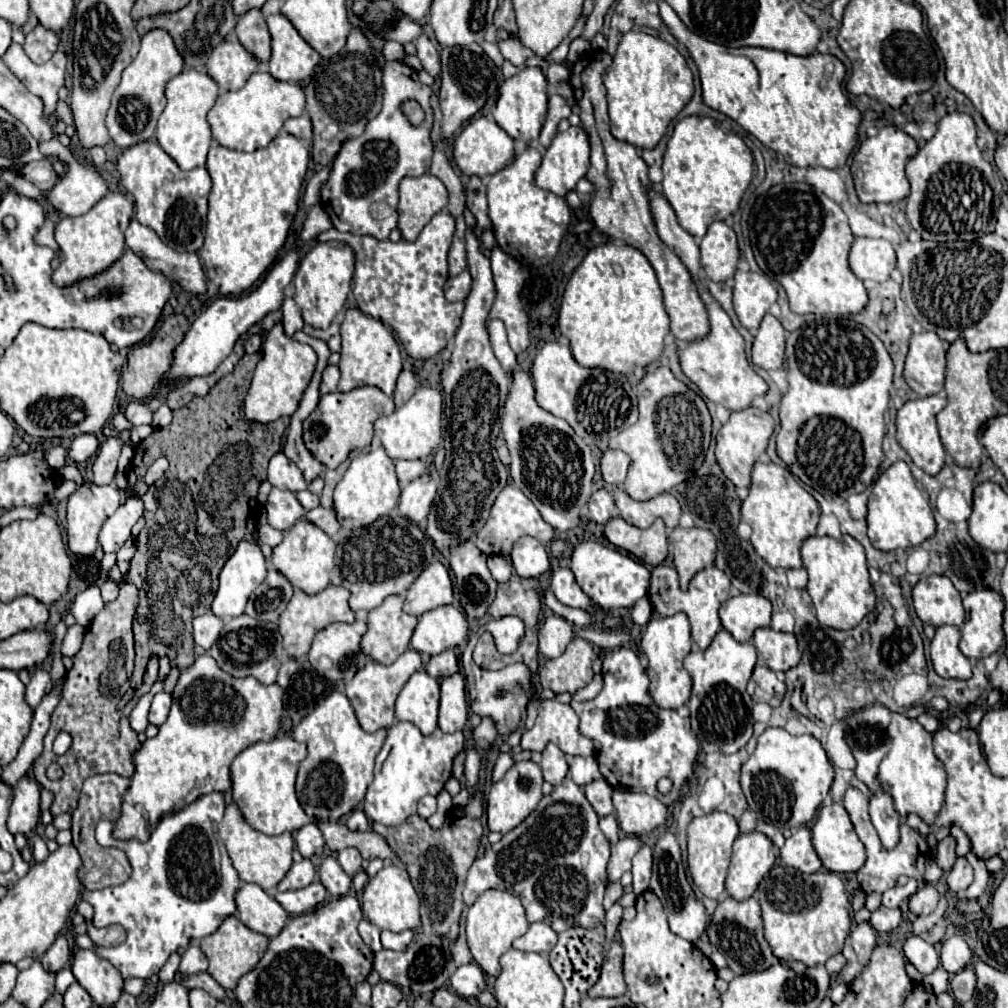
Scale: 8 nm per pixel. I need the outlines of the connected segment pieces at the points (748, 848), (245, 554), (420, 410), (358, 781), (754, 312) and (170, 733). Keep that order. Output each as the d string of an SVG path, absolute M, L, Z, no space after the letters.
M757 830L739 834L733 842L733 856L725 882L727 894L735 900L745 900L751 896L765 872L773 868L775 858L775 846L765 834Z
M243 540L235 554L225 562L221 574L219 574L219 588L211 606L211 612L219 616L221 620L231 620L235 616L241 616L245 612L245 604L253 590L263 582L265 578L265 558L261 554L261 548L255 542Z
M419 386L407 404L403 404L389 416L381 416L375 422L375 434L379 434L383 448L393 460L427 458L441 442L441 414L443 414L441 390L431 386Z
M339 690L321 700L315 710L293 728L293 738L305 742L309 750L307 758L299 764L297 798L311 820L337 822L365 798L373 780L373 758L379 754L385 736L385 728L373 734L365 732L357 722L349 698Z
M741 270L735 272L733 306L747 330L755 332L759 328L773 302L777 302L777 288L765 274Z
M209 654L197 656L189 668L181 670L181 676L173 690L173 706L169 718L159 728L159 734L155 738L149 738L145 744L141 744L139 752L135 752L135 774L131 778L131 788L123 796L121 818L115 822L115 838L127 840L131 836L139 836L139 840L147 840L151 828L155 828L155 824L159 824L165 814L177 812L207 792L229 790L233 758L259 740L275 738L283 710L283 694L285 692L277 682L265 686L253 676L233 678L221 670Z

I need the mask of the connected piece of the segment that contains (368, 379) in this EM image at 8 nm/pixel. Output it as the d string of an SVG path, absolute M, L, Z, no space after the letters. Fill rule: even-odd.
M349 308L341 324L341 338L343 338L343 348L341 348L341 362L339 362L339 370L341 370L339 392L349 392L357 386L369 384L381 388L387 396L391 396L403 362L399 344L391 328L387 328L381 320L375 320L373 316L363 314L357 308Z

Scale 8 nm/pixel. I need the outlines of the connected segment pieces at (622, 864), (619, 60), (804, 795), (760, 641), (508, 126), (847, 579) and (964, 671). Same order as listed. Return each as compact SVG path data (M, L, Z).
M625 836L615 846L611 846L611 858L607 864L607 878L605 878L607 886L617 882L623 876L623 872L627 872L631 868L631 858L639 850L639 846L641 846L641 842L635 836Z
M627 32L603 76L607 88L611 134L637 148L655 148L669 122L693 96L693 74L685 58L665 40L645 32Z
M767 728L757 738L753 756L741 768L741 786L749 808L761 820L777 828L797 828L813 820L831 788L833 774L833 766L817 738L809 734L791 736L783 728Z
M759 628L753 634L753 644L767 668L775 672L787 672L801 660L801 652L797 648L797 640L793 634L775 632L771 628Z
M523 68L515 76L507 78L499 88L497 104L493 110L495 122L517 142L531 142L539 138L541 126L547 116L547 102L549 102L549 82L541 68Z
M843 534L841 538L811 536L805 540L801 556L803 566L809 574L807 592L817 610L817 620L823 626L835 630L851 630L875 608L875 592L869 582L865 552L855 538L847 534Z
M939 626L931 640L931 662L941 678L971 678L971 664L959 650L959 638L957 626Z

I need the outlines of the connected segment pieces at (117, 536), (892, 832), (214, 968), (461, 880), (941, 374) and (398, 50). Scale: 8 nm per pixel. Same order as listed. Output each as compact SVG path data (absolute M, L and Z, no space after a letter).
M135 490L129 492L125 502L117 508L117 512L105 520L101 534L99 534L99 544L103 546L103 552L117 552L125 540L131 536L133 524L143 516L143 500L141 496L135 494Z
M877 792L869 800L871 822L885 848L895 848L899 842L899 814L893 806L893 798L887 792Z
M229 916L223 920L223 924L213 934L209 934L201 940L201 950L209 958L207 972L217 980L217 984L223 986L225 990L235 990L239 978L245 976L247 972L251 972L259 964L259 960L263 958L263 954L267 950L267 944L269 944L267 936L249 930L239 918Z
M473 796L471 802L467 804L467 808L455 808L453 812L449 812L445 818L445 824L439 830L433 830L417 814L395 828L383 826L379 822L371 824L371 828L377 834L387 838L393 852L405 864L417 894L421 896L423 930L431 928L437 936L445 936L453 942L459 936L459 918L461 918L461 912L465 906L463 898L461 898L461 890L465 884L467 870L471 868L471 864L477 858L479 840L483 834L483 826L479 820L481 814L483 814L481 798Z
M935 332L913 334L905 360L905 380L917 396L933 396L945 384L947 344Z
M387 42L381 48L381 54L385 60L403 60L403 46L399 42Z

